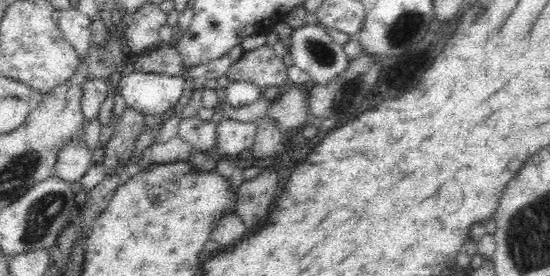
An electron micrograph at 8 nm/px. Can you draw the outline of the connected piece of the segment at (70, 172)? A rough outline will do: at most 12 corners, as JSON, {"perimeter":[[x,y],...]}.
{"perimeter":[[83,135],[57,153],[56,175],[79,180],[92,163]]}

